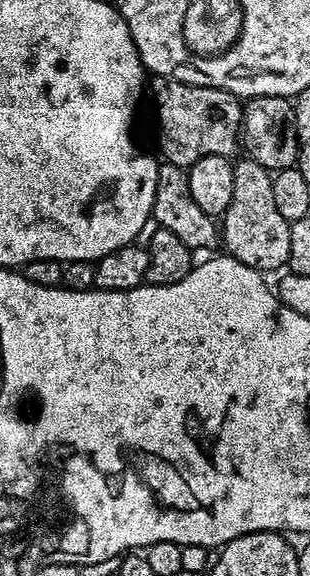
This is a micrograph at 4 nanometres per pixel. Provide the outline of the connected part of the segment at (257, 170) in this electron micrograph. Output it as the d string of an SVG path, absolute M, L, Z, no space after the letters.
M254 158L236 159L233 170L233 202L229 202L229 210L221 217L221 244L224 244L226 255L232 256L237 262L249 266L253 270L270 274L274 268L283 268L289 258L289 230L291 225L277 210L273 199L272 173L261 166Z

